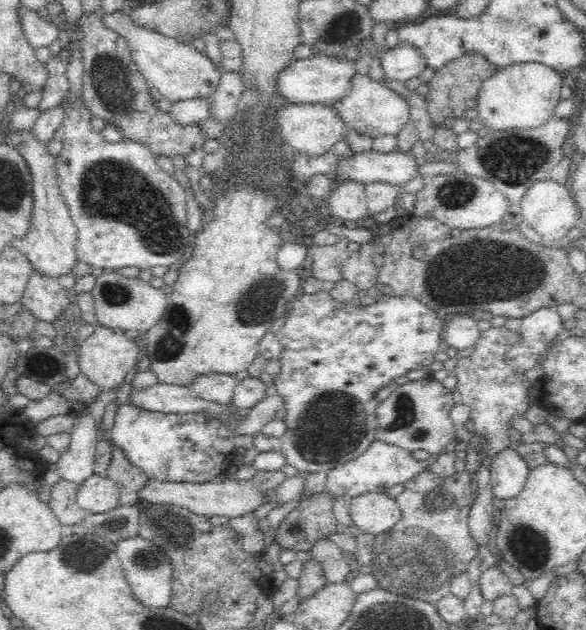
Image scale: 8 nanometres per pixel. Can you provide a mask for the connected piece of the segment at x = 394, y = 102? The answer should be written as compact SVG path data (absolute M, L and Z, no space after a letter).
M355 72L348 94L331 106L351 130L375 139L382 135L398 134L405 127L411 120L407 102L408 100L395 92L388 82L373 80L368 75Z

